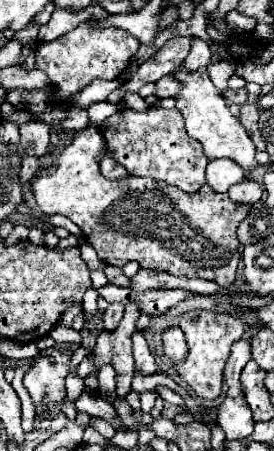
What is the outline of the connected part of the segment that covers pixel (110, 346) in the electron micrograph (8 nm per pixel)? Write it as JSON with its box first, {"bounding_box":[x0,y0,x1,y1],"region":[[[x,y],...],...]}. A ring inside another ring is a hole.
{"bounding_box":[75,303,139,398],"region":[[[129,303],[125,307],[125,315],[119,323],[119,327],[113,333],[103,333],[103,343],[97,341],[93,353],[89,353],[75,369],[75,375],[85,379],[89,373],[93,373],[93,367],[103,367],[111,364],[117,373],[117,393],[124,398],[131,390],[131,382],[134,377],[133,341],[135,333],[135,321],[139,319],[139,307],[135,303]]]}

